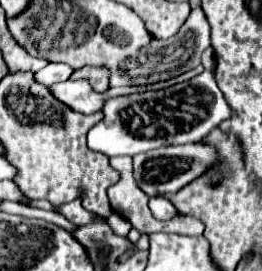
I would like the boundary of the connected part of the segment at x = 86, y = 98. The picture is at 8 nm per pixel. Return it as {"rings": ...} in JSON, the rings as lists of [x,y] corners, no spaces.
{"rings":[[[66,80],[66,82],[58,82],[58,84],[50,86],[48,90],[62,104],[70,106],[70,110],[78,110],[80,114],[94,114],[102,108],[106,98],[134,94],[134,92],[140,92],[142,88],[140,86],[122,86],[120,90],[110,88],[104,94],[96,94],[90,86],[84,86],[84,80]]]}

